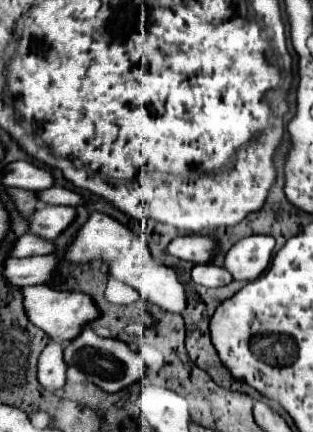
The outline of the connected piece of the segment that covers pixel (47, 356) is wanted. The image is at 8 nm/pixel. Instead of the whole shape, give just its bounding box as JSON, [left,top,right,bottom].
[37,341,65,391]

